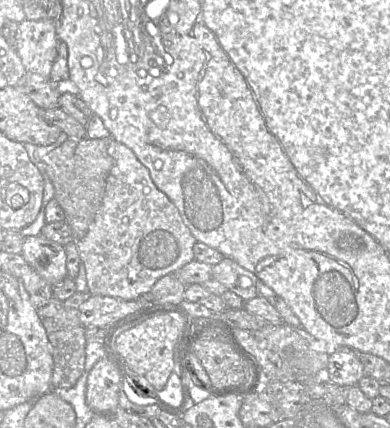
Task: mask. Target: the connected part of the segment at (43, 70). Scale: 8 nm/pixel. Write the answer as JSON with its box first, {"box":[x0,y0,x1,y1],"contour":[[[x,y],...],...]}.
{"box":[16,20,57,80],"contour":[[[23,20],[19,23],[16,51],[27,73],[50,80],[57,55],[55,20]]]}

